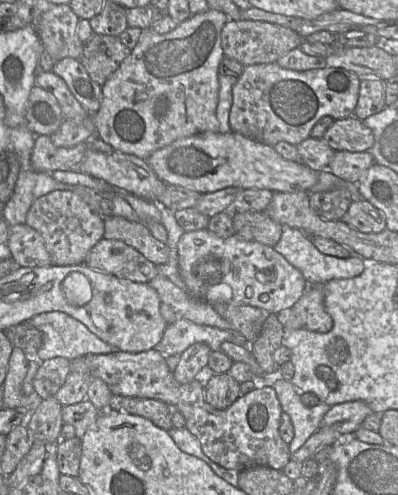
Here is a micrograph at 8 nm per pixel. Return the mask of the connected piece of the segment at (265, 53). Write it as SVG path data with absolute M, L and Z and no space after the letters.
M227 20L221 31L224 57L234 59L243 66L276 62L288 51L297 48L303 37L289 27L258 20Z

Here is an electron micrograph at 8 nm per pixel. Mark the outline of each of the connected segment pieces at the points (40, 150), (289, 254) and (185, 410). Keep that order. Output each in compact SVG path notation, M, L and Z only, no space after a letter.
M37 135L31 155L32 167L40 172L67 171L76 169L89 149L89 142L73 147L57 147L51 136Z
M282 225L281 238L273 249L302 273L308 285L356 277L368 263L356 254L348 258L323 254L314 246L311 237L287 225Z
M156 349L131 353L115 351L110 354L86 355L93 376L102 379L112 394L124 397L148 398L175 406L183 415L186 428L199 440L202 451L219 466L242 471L251 467L281 470L290 462L289 446L279 433L283 413L272 387L261 387L240 396L230 407L217 410L205 400L201 381L181 384L174 379L166 357Z

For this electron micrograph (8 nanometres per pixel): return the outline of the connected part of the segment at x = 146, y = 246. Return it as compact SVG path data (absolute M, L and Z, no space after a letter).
M115 215L104 217L103 222L104 239L124 242L155 265L165 264L168 261L169 248L153 237L145 223Z

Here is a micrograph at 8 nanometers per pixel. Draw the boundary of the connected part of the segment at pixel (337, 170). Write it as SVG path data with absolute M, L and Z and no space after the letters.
M335 151L325 170L349 183L357 184L374 164L375 159L370 151Z

